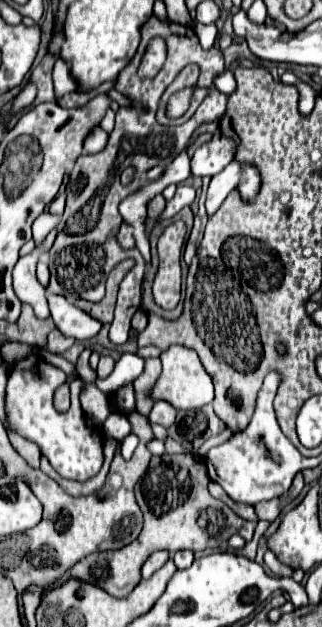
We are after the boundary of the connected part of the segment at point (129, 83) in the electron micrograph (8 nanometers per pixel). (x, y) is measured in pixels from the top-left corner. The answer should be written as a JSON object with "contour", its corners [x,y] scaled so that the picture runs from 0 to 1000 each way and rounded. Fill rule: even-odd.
{"contour":[[[472,26],[453,41],[441,45],[441,73],[429,73],[429,86],[410,93],[404,105],[379,112],[379,118],[360,128],[360,144],[398,150],[416,159],[416,172],[373,172],[360,182],[360,201],[354,211],[342,214],[342,226],[323,242],[311,246],[280,246],[242,252],[217,290],[205,300],[205,335],[193,341],[193,367],[180,370],[180,380],[168,392],[155,396],[155,456],[149,463],[168,469],[193,469],[211,478],[261,475],[273,482],[311,482],[329,469],[329,443],[348,434],[360,421],[379,415],[410,411],[422,421],[404,427],[404,434],[385,440],[373,463],[366,463],[366,485],[357,488],[348,523],[342,523],[342,542],[354,549],[385,549],[398,542],[404,530],[404,510],[416,498],[435,491],[435,453],[441,453],[441,437],[447,437],[447,415],[429,399],[366,399],[366,386],[354,373],[366,370],[366,360],[379,357],[379,344],[366,341],[366,325],[416,309],[435,293],[404,293],[379,297],[373,293],[373,274],[398,265],[416,265],[429,274],[422,281],[435,284],[453,278],[466,268],[503,262],[516,265],[540,249],[553,249],[578,233],[584,223],[596,220],[602,207],[627,198],[677,198],[689,185],[702,182],[702,166],[708,166],[708,150],[683,147],[665,137],[665,124],[683,121],[702,112],[696,105],[696,89],[683,73],[665,73],[658,80],[627,80],[609,51],[596,41],[559,41],[540,35],[497,35],[484,26]],[[472,61],[509,61],[522,89],[503,105],[503,112],[472,124],[453,128],[435,121],[435,99],[441,99],[441,80]],[[584,102],[615,102],[621,110],[621,140],[646,140],[640,159],[615,169],[609,182],[571,195],[565,201],[503,201],[484,195],[484,175],[497,166],[503,147],[534,134],[534,128],[578,108]]]}

